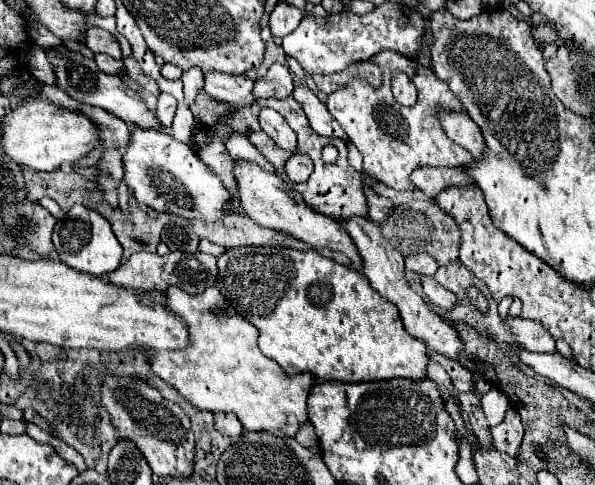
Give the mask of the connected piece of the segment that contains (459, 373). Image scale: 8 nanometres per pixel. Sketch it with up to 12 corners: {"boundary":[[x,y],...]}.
{"boundary":[[444,356],[440,366],[450,374],[458,392],[472,390],[472,374]]}

